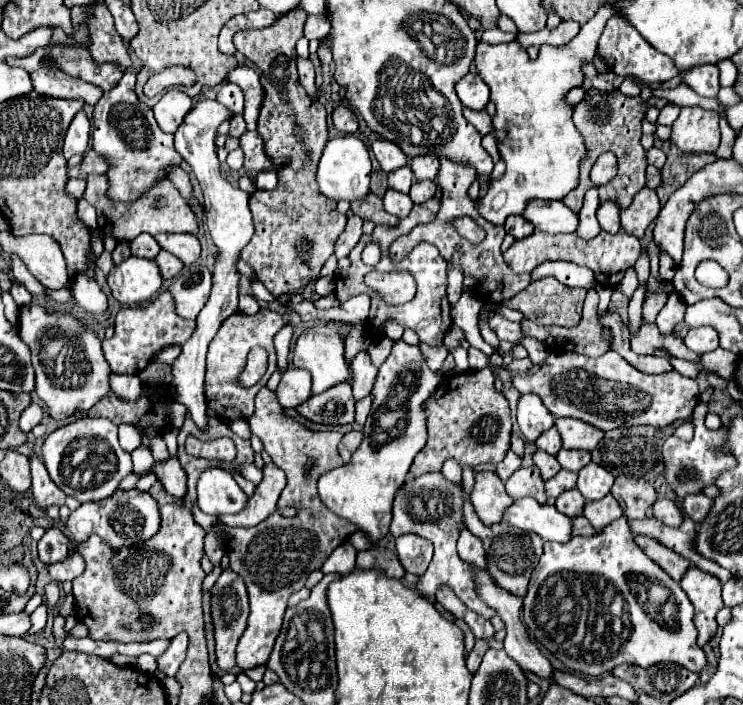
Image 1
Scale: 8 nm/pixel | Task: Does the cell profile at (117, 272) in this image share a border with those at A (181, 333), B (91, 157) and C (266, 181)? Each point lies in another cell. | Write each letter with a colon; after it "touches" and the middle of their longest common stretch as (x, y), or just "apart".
A: touches (142, 302)
B: apart
C: apart

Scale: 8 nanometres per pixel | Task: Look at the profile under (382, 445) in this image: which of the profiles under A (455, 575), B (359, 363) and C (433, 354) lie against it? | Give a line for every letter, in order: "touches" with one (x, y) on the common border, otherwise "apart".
A: touches (392, 502)
B: touches (374, 380)
C: touches (425, 360)

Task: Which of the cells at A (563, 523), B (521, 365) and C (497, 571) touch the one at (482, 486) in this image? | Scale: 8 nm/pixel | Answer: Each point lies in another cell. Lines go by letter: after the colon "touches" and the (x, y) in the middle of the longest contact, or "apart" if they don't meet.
A: touches (507, 509)
B: apart
C: touches (479, 517)

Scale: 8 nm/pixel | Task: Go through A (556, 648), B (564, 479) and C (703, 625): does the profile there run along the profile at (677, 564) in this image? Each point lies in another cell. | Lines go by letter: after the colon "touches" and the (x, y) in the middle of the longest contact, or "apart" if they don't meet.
A: touches (653, 561)
B: apart
C: touches (683, 573)

